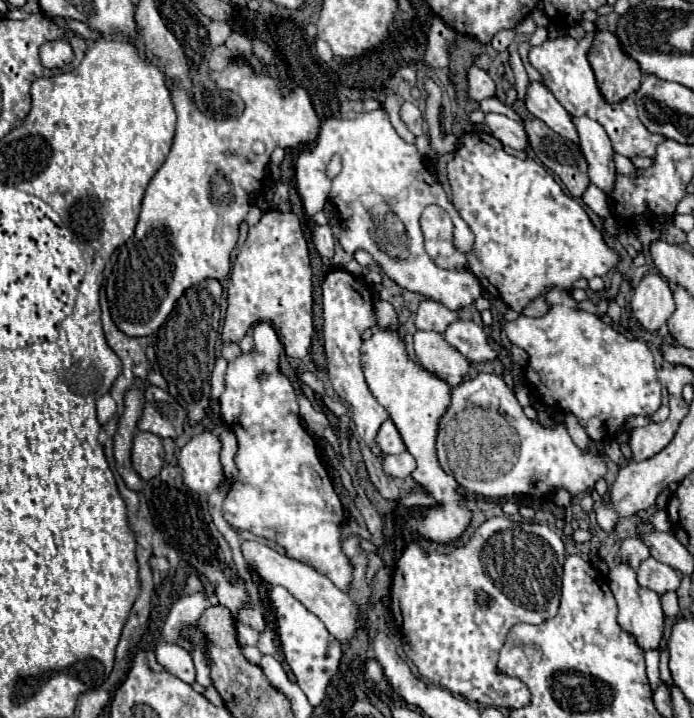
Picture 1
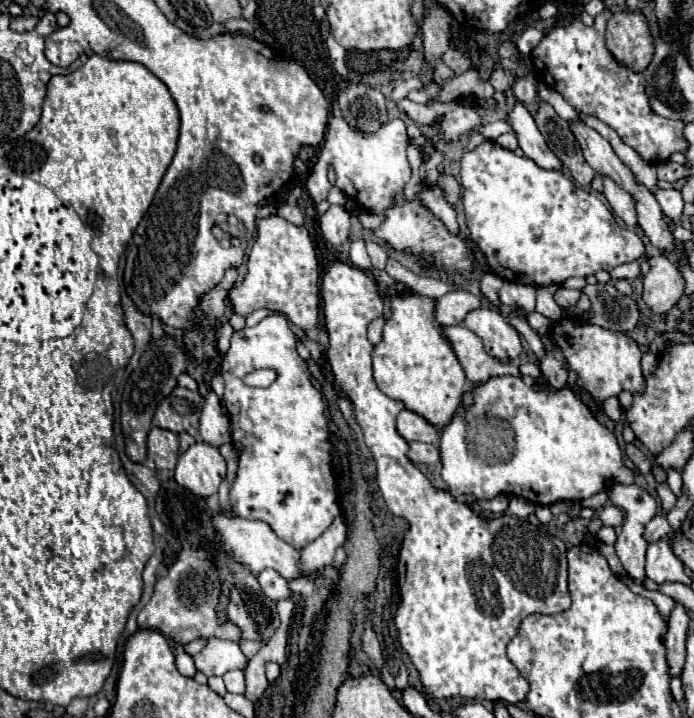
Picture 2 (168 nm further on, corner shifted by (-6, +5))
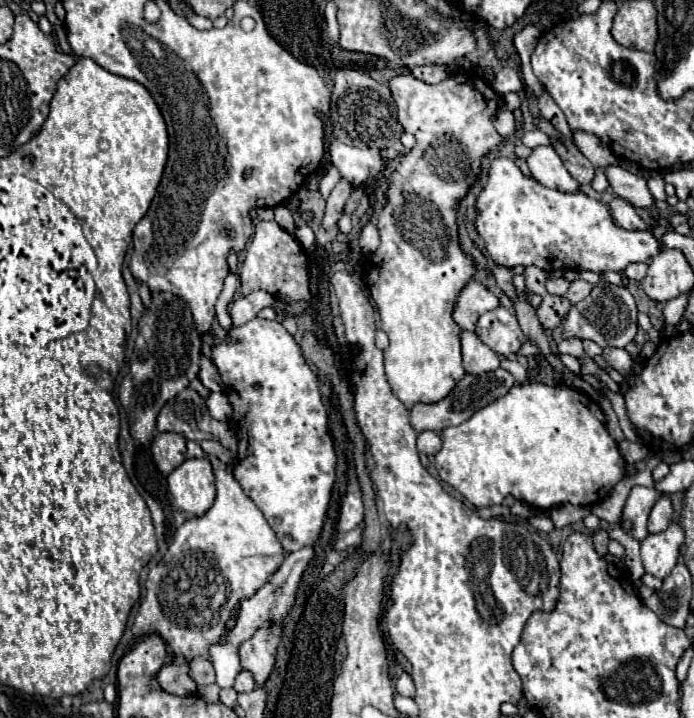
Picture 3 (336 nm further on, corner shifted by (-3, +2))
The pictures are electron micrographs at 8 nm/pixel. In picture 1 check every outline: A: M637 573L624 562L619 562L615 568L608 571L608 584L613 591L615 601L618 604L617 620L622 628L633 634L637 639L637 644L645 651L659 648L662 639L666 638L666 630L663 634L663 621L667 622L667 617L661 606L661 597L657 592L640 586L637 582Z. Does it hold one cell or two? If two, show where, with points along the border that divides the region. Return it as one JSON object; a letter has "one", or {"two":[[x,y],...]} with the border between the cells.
{"A":"one"}

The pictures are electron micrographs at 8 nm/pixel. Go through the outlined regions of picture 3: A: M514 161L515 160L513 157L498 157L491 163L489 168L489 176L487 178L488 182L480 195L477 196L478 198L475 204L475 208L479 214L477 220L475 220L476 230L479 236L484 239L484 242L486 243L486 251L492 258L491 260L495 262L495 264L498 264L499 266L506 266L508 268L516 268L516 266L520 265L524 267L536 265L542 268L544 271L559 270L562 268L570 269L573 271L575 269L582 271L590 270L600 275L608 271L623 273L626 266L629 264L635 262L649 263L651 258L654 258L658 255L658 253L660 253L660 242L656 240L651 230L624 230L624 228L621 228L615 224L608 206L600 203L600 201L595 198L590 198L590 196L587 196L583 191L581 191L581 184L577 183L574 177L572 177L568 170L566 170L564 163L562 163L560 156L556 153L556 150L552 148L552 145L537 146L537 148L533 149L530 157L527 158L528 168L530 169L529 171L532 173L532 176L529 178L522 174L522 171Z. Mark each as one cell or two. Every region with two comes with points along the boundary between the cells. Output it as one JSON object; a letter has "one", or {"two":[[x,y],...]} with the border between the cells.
{"A":{"two":[[531,177],[539,183],[559,191],[580,191]]}}

